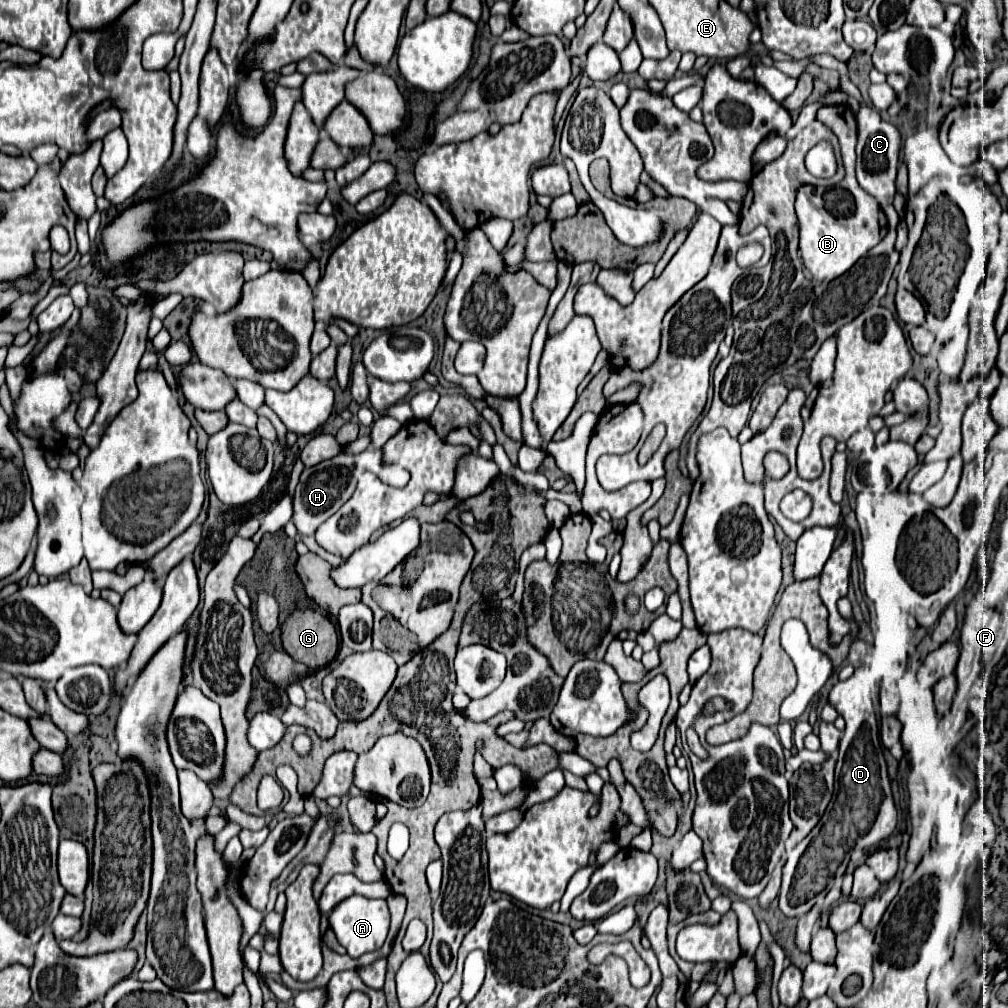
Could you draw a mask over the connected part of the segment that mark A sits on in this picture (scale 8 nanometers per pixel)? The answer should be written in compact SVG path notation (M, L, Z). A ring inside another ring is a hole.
M350 895L348 899L340 901L332 913L328 915L330 927L334 929L338 943L342 947L346 947L350 957L360 957L368 951L380 949L386 941L388 935L388 927L390 927L390 911L384 899L368 899L362 895Z

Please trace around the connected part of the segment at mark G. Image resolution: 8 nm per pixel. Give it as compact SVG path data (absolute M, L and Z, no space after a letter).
M298 609L298 611L290 613L286 617L286 621L280 625L280 639L282 639L284 651L294 661L300 661L310 669L326 667L328 663L332 663L336 653L338 653L338 647L340 647L338 633L336 633L332 621L326 615L322 615L318 611L312 611L312 609L304 609L304 611Z

